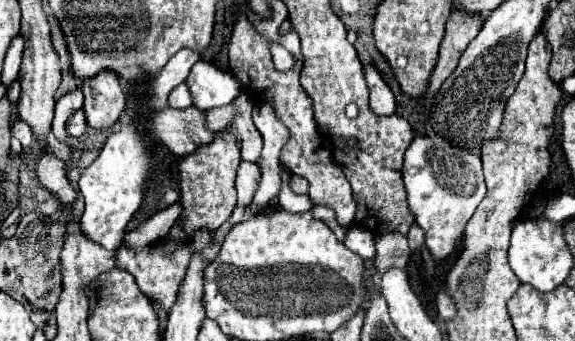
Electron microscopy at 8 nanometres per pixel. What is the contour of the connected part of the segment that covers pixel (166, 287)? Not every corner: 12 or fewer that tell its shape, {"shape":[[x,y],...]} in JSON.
{"shape":[[155,244],[139,252],[119,246],[117,268],[133,274],[143,294],[165,310],[189,266],[181,244],[163,256]]}

